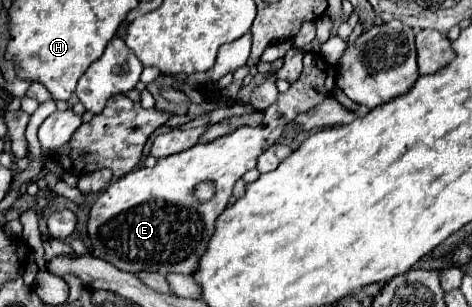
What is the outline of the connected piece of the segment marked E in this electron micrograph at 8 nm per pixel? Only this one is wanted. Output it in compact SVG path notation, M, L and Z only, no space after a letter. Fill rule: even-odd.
M306 53L298 81L294 81L286 93L278 95L278 105L274 103L264 111L264 121L260 125L242 125L234 133L218 137L208 145L198 143L182 153L162 157L152 169L134 169L116 179L100 193L90 209L88 237L92 255L130 273L146 269L162 275L170 271L190 275L190 271L196 269L196 259L200 259L200 253L204 253L204 247L212 237L216 217L228 205L234 183L246 171L256 167L258 155L282 137L284 129L296 121L296 115L322 103L334 87L334 65L328 65L316 53ZM206 179L216 183L216 193L208 203L200 205L190 191L196 183Z

